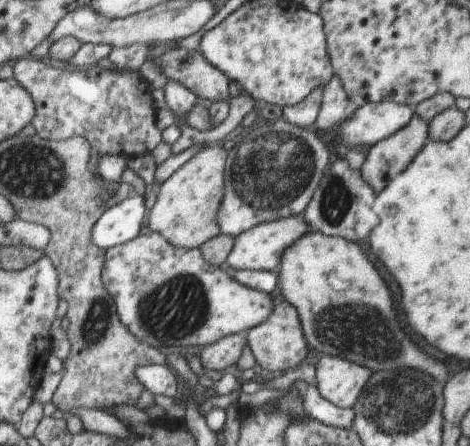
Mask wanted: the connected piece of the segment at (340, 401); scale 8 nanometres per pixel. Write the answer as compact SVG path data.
M324 354L316 364L316 386L319 393L340 408L354 407L372 375L368 367L342 356Z

